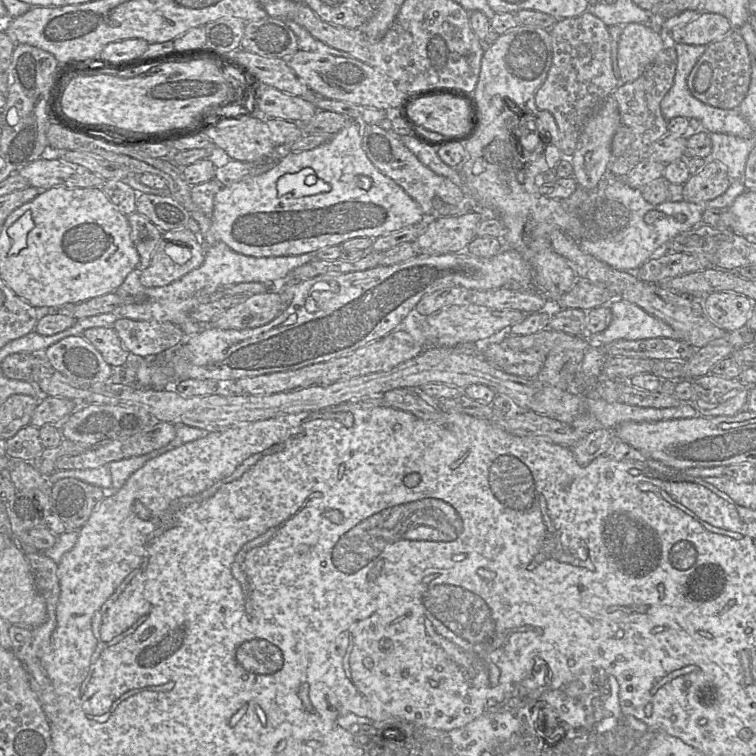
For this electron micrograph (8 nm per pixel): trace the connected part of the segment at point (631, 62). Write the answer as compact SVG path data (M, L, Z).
M629 23L623 26L618 43L617 61L620 84L630 83L641 76L665 47L667 33L658 33L643 23Z

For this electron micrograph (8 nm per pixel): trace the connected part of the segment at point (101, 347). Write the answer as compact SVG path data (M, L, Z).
M92 327L86 329L82 336L102 355L107 364L120 367L129 358L129 352L123 346L113 327Z

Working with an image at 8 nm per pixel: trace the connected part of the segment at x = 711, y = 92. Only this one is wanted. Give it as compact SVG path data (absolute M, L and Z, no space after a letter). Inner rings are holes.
M733 29L723 38L717 39L706 46L705 52L698 59L687 78L687 86L692 95L701 102L721 109L738 108L745 98L751 81L751 56L747 44L740 32ZM708 63L712 76L708 89L702 93L695 91L693 83L700 66Z

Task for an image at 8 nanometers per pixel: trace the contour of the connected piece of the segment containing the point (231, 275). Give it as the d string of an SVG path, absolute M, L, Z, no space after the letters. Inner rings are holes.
M218 242L213 246L206 246L203 264L185 274L168 285L160 287L144 287L139 276L142 271L132 270L123 283L115 290L118 295L144 297L139 303L118 306L113 313L117 317L133 320L168 321L178 325L185 336L198 333L204 325L190 317L191 309L203 299L220 296L224 288L243 282L260 282L265 285L278 285L285 281L297 267L313 260L313 253L276 257L255 257L237 253L225 243Z

